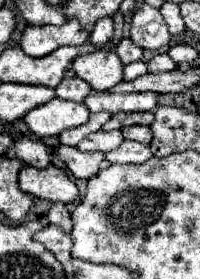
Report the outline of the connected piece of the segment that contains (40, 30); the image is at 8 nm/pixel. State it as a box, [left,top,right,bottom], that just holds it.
[20,20,90,58]

